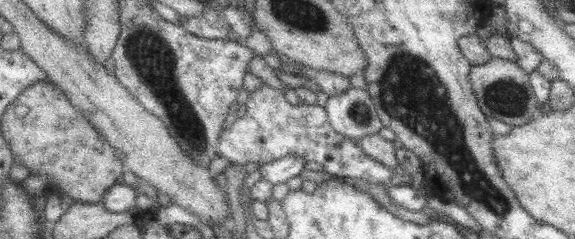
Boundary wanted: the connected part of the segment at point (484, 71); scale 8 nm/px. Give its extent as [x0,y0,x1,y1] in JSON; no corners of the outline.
[469,57,540,127]

